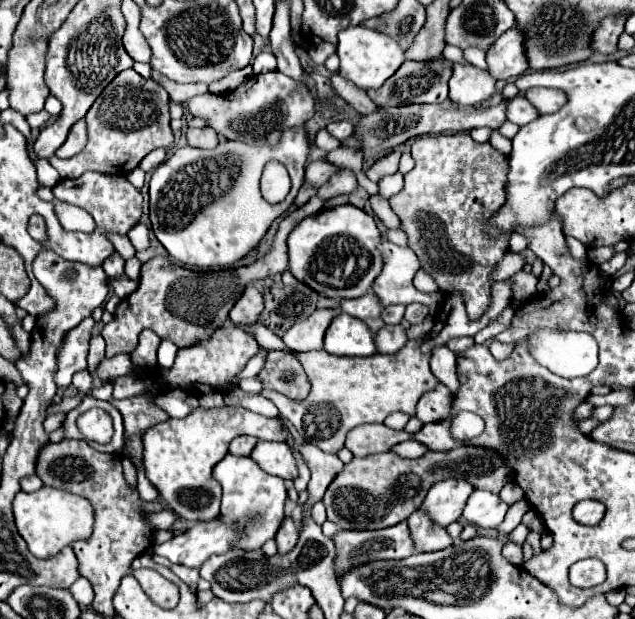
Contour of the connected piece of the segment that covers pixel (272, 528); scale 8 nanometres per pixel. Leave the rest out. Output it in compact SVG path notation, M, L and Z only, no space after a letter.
M233 455L223 457L215 465L213 477L223 487L219 515L225 515L225 519L233 519L233 523L241 523L241 527L245 527L245 539L237 543L237 549L261 549L263 543L267 543L277 535L283 523L285 501L287 501L285 481L281 477L273 477L261 471L251 457L233 457Z

